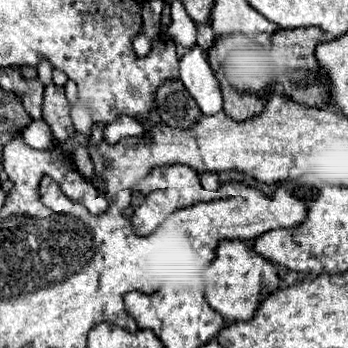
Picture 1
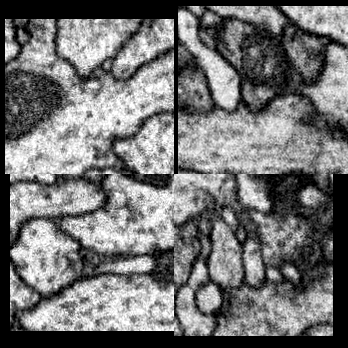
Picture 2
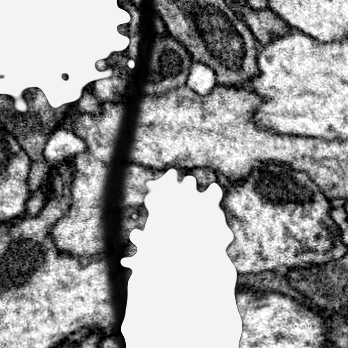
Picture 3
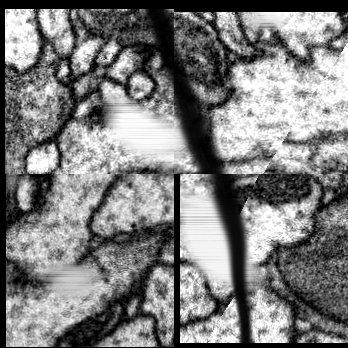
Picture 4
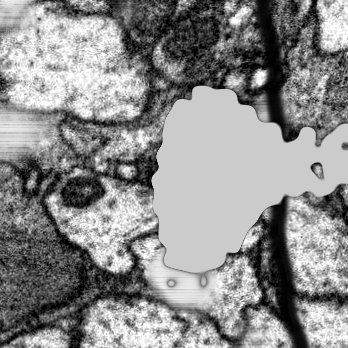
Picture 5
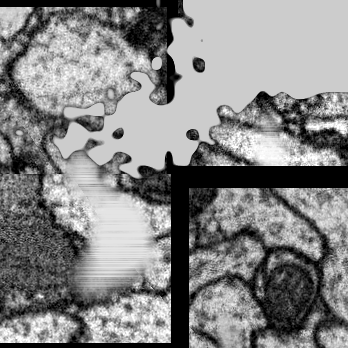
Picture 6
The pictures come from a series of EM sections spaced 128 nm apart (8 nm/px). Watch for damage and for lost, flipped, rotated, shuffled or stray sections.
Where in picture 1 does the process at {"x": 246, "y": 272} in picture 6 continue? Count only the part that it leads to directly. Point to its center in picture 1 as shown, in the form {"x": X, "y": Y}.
{"x": 236, "y": 282}

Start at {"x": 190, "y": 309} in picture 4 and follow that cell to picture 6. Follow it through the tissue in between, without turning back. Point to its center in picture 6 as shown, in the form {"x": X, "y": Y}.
{"x": 225, "y": 311}

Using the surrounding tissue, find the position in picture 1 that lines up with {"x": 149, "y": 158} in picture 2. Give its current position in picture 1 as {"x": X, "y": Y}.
{"x": 161, "y": 313}

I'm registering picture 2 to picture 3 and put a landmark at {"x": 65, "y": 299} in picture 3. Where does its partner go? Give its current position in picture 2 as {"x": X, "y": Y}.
{"x": 48, "y": 142}

